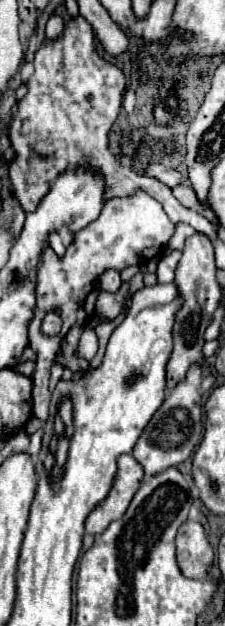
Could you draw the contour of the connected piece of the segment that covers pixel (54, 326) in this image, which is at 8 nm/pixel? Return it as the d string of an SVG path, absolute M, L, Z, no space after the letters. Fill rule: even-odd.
M49 312L45 316L45 320L43 320L43 332L49 334L49 336L53 336L53 334L59 334L59 330L61 330L61 318L59 318L59 314L57 312Z

